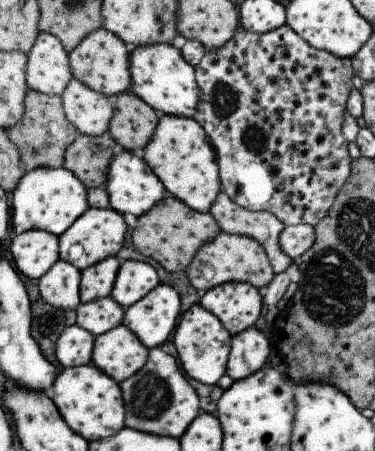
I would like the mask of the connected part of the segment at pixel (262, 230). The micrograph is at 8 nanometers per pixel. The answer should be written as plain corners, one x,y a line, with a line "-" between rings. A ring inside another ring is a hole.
220,192
219,195
215,197
215,201
213,201
213,205
209,207
208,213
215,219
221,232
255,239
255,242
263,247
263,251
271,265
274,275
283,273
283,271
292,265
293,261
279,249
279,233
281,233
284,226
277,221
275,215
271,215
271,213
267,213
267,211
251,212
241,209
241,207
237,207
223,192

